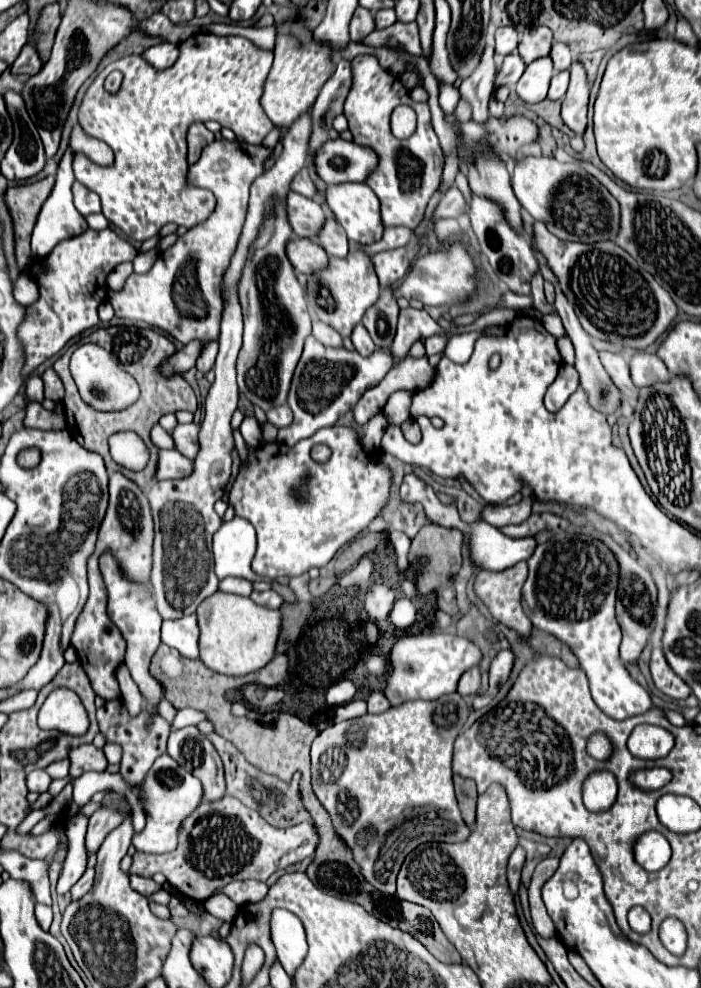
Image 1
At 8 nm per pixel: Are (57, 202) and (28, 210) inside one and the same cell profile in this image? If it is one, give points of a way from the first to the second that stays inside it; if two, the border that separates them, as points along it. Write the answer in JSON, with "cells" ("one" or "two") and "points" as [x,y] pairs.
{"cells":"two","points":[[35,259],[31,250],[32,231],[34,230],[35,220],[38,218],[42,205],[52,194],[55,176]]}

